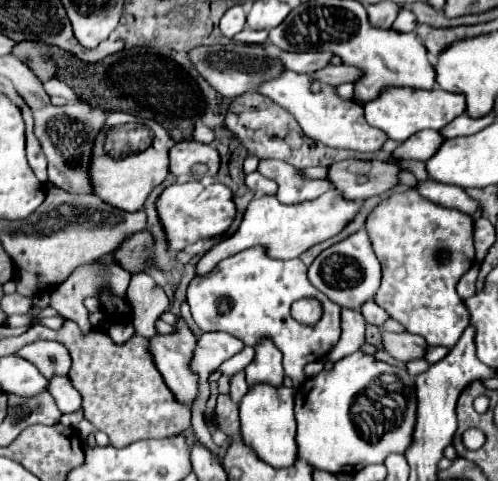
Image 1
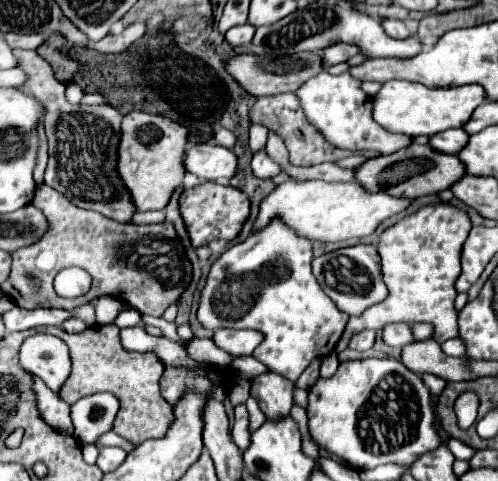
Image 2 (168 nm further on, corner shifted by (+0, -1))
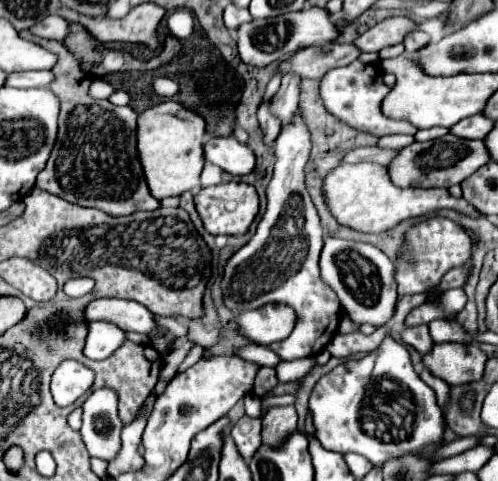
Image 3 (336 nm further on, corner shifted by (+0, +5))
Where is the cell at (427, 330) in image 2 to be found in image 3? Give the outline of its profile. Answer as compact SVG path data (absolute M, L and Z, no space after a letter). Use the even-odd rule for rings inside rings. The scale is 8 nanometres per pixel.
M433 320L427 326L429 326L429 334L433 342L463 342L463 344L471 342L471 336L457 322Z

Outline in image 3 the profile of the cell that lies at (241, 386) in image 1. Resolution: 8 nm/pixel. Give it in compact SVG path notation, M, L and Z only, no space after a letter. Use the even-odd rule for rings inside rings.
M243 416L233 428L231 436L245 460L249 460L255 450L261 446L261 418Z

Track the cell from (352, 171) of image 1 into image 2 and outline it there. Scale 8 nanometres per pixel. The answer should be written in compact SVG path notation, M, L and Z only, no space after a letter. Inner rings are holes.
M411 144L409 148L401 148L401 152L389 156L375 156L357 168L355 178L365 184L369 192L389 192L391 196L403 198L419 198L427 194L439 194L459 178L465 176L465 164L461 164L459 156L443 154L433 150L431 146Z

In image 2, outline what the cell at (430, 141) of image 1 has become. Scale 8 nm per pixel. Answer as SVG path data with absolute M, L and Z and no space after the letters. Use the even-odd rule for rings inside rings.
M457 128L457 130L445 130L445 132L439 132L437 136L431 136L429 144L439 152L455 154L455 152L461 152L461 148L465 148L467 140L469 140L469 134L463 128Z

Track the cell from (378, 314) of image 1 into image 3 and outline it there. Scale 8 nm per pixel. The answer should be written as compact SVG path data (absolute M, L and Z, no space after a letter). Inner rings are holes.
M425 324L403 328L403 332L401 332L401 340L403 340L405 344L413 346L419 354L429 352L429 350L431 350L431 346L433 346L433 340L431 340L429 330L427 330L427 326L425 326Z

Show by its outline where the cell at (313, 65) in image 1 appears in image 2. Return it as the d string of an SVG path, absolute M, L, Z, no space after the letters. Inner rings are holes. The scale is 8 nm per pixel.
M333 44L329 48L323 50L321 58L327 66L339 64L339 62L347 62L349 58L353 58L355 54L359 54L359 50L355 48L355 44Z

